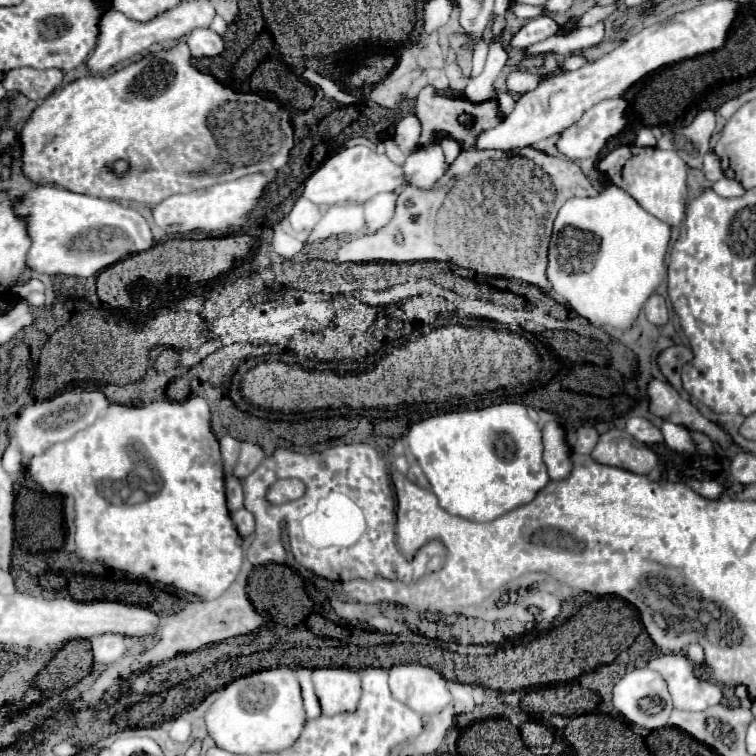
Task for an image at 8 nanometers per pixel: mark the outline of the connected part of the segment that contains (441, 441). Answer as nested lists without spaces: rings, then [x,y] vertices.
[[[502,402],[484,410],[432,416],[414,424],[406,438],[410,452],[430,480],[430,492],[438,496],[440,506],[470,522],[490,522],[522,504],[532,502],[538,490],[550,480],[542,462],[542,430],[528,418],[522,404]]]

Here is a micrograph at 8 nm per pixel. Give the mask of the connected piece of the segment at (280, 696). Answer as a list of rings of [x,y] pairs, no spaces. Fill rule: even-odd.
[[[270,668],[232,680],[206,712],[206,728],[216,746],[234,754],[278,752],[300,736],[306,714],[292,668]]]

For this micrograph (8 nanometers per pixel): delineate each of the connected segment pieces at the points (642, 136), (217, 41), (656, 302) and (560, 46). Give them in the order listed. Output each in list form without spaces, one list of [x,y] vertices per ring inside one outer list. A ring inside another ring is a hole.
[[[642,126],[636,136],[636,146],[656,146],[656,138],[648,126]]]
[[[196,28],[188,34],[188,46],[194,58],[218,56],[224,50],[224,40],[210,28]]]
[[[652,294],[648,298],[648,302],[644,304],[644,312],[646,312],[646,318],[656,326],[664,326],[668,322],[668,308],[660,294]]]
[[[598,22],[588,28],[578,28],[566,36],[550,36],[548,40],[542,40],[538,44],[528,46],[526,54],[544,54],[544,52],[556,52],[560,56],[582,52],[584,48],[590,48],[602,40],[604,22]]]

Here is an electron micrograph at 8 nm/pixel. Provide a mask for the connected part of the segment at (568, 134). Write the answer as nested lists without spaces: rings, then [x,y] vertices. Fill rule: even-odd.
[[[610,98],[610,100],[602,100],[600,104],[592,106],[588,112],[584,112],[584,116],[568,126],[564,132],[560,132],[560,138],[556,140],[556,150],[560,154],[564,154],[570,160],[578,160],[578,158],[596,158],[600,154],[600,150],[604,148],[604,144],[620,134],[626,126],[628,126],[628,114],[626,114],[628,104],[622,98]]]

